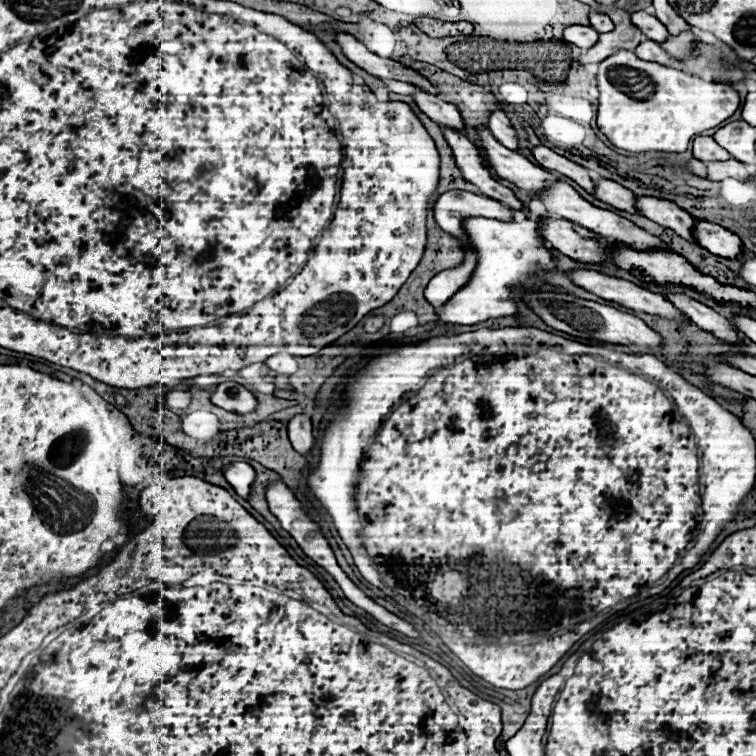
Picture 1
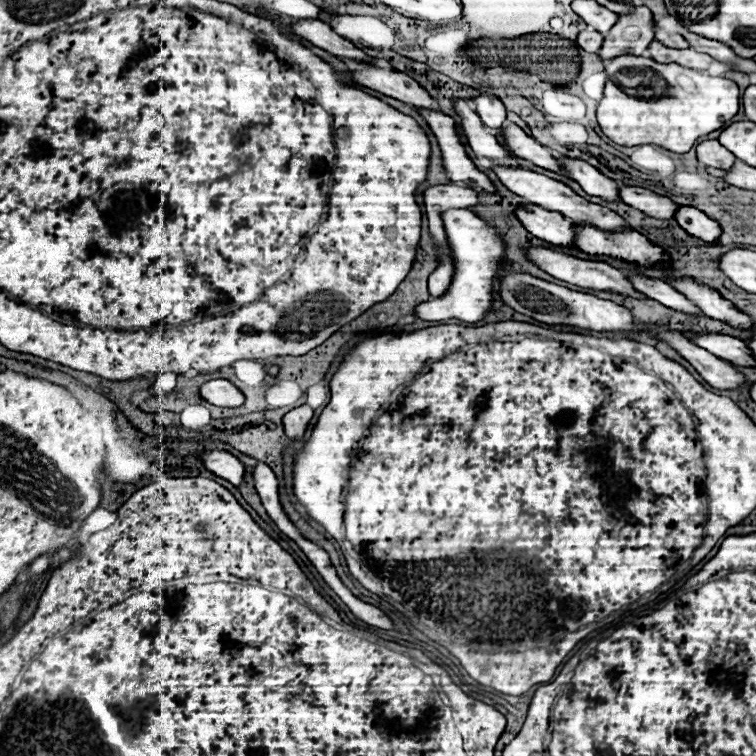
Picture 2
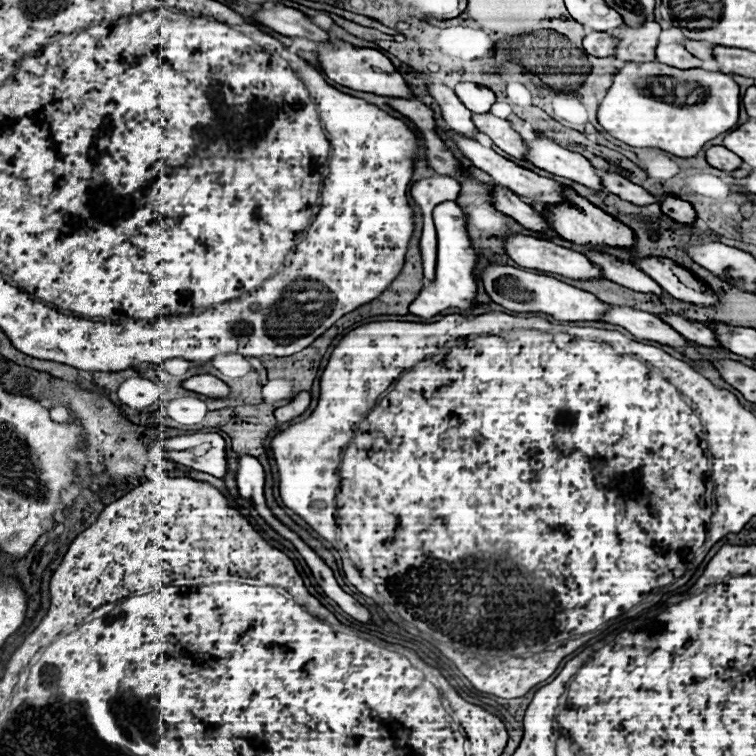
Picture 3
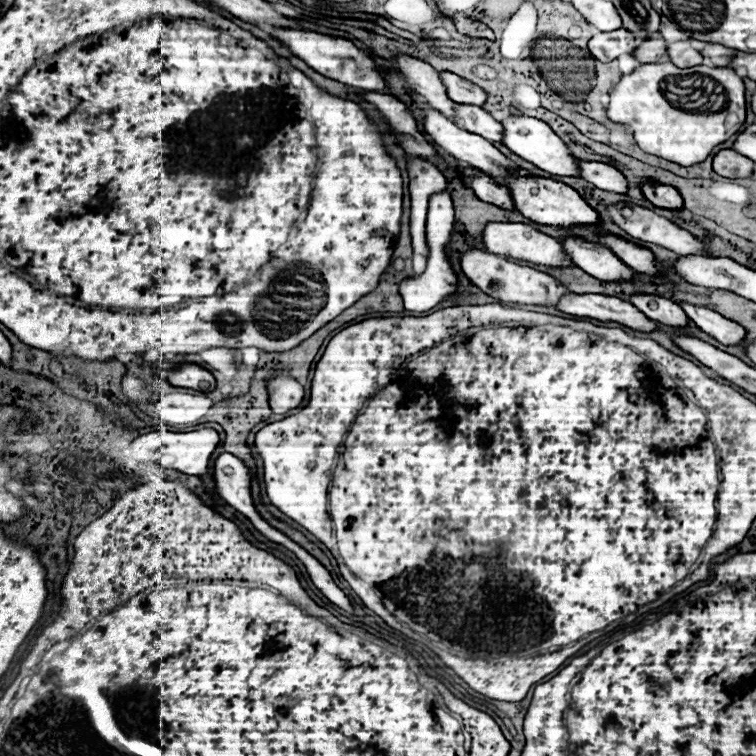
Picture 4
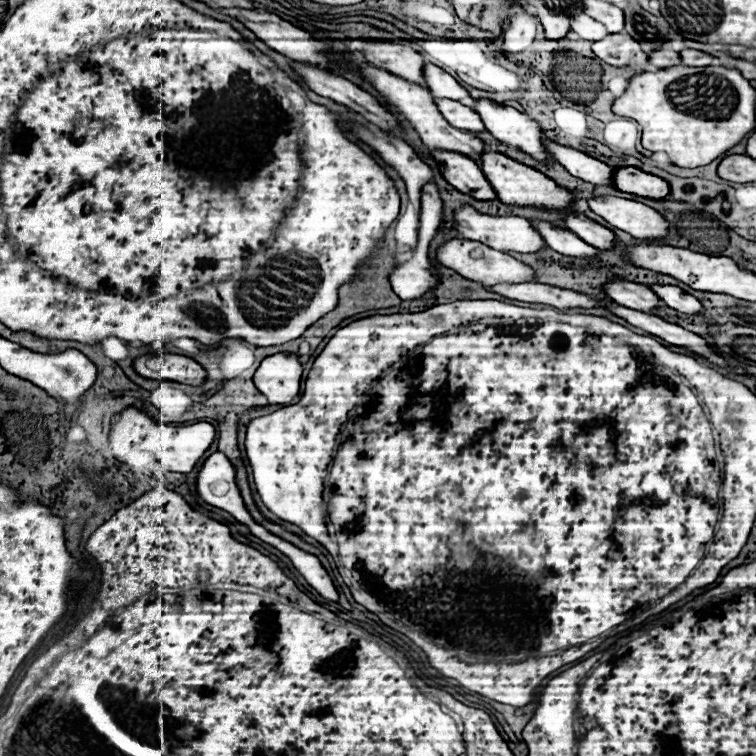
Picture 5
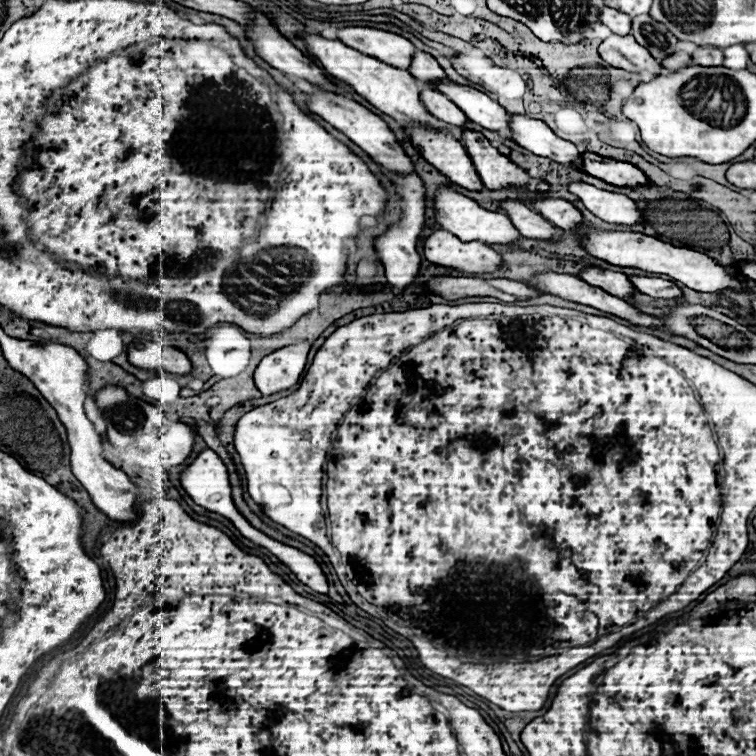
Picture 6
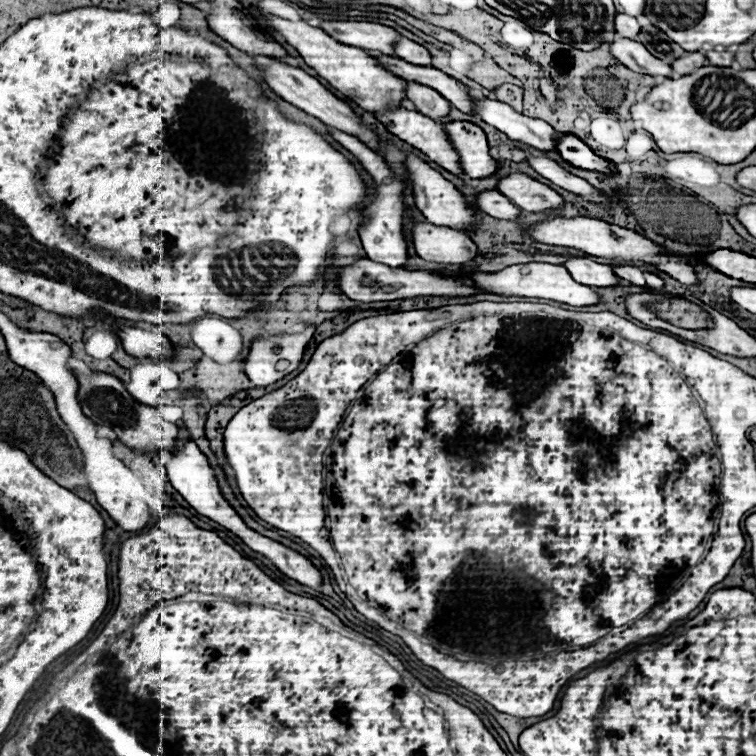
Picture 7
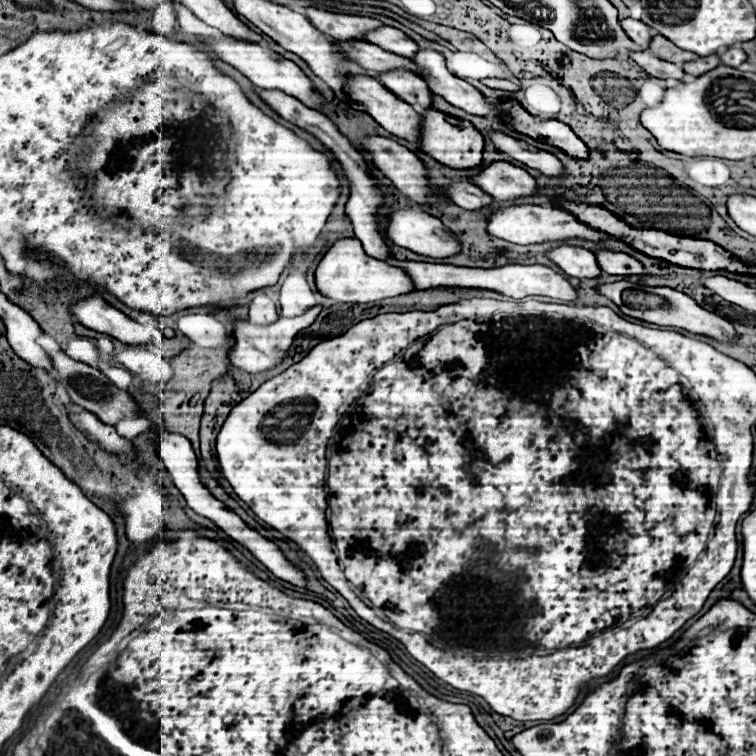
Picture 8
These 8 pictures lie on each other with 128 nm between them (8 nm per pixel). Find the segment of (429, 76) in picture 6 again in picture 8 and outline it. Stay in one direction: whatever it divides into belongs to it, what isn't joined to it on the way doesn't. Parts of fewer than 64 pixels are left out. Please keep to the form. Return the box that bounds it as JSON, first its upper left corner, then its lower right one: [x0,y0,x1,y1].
[366,26,418,58]

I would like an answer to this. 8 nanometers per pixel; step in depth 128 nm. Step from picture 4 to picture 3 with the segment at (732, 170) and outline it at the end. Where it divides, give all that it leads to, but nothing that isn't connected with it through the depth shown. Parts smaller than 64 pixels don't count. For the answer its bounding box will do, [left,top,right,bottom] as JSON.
[706,146,742,172]

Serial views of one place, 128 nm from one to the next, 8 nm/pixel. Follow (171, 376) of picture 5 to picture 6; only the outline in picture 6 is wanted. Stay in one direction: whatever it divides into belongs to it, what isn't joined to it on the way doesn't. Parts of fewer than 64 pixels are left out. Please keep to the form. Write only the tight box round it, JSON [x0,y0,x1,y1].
[128,340,192,374]

